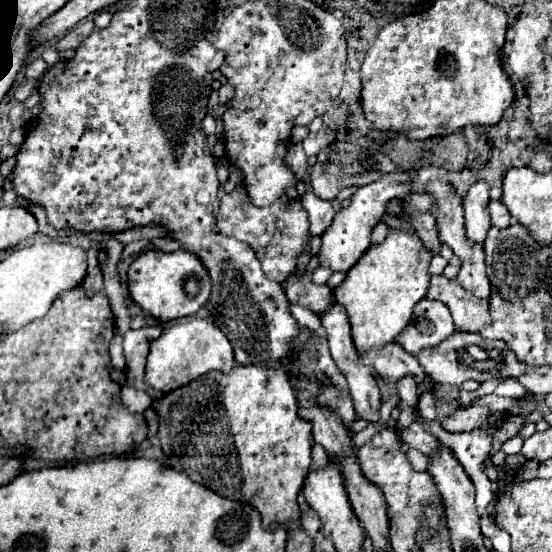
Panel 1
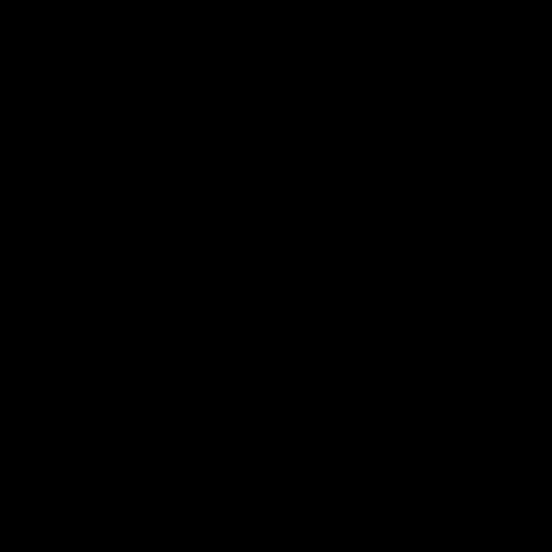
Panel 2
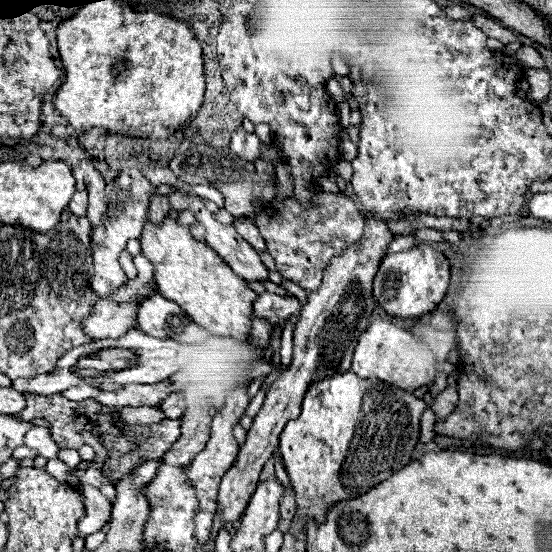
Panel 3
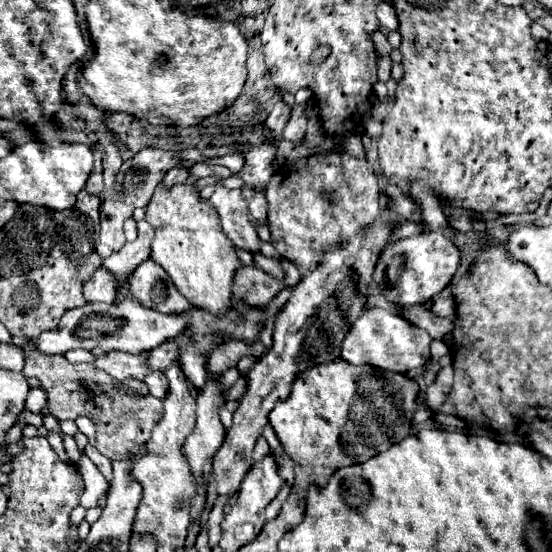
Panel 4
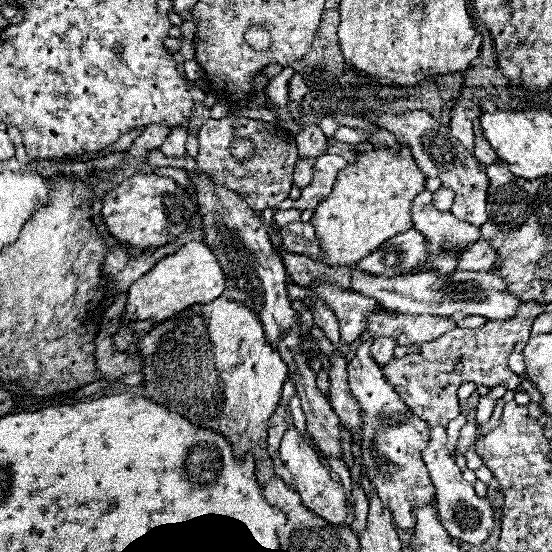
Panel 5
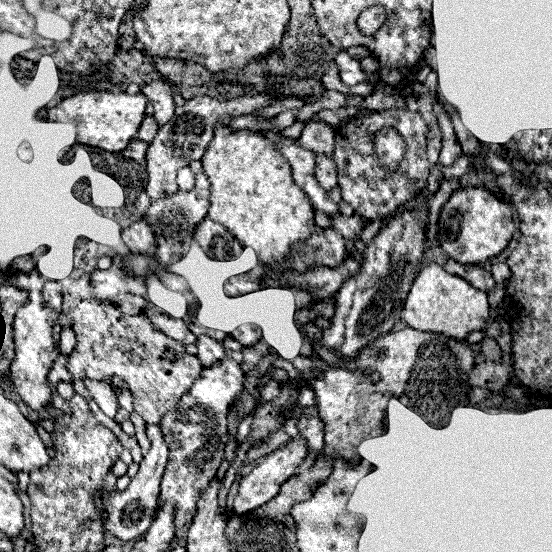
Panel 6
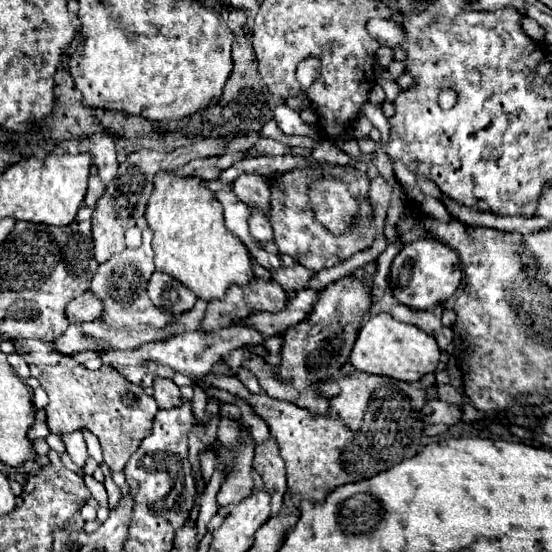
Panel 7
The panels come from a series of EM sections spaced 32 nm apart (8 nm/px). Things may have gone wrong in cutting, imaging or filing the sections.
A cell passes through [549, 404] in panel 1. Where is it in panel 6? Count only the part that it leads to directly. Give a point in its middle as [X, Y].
[53, 296]

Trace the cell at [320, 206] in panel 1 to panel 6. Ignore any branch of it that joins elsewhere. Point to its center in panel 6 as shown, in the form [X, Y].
[327, 177]

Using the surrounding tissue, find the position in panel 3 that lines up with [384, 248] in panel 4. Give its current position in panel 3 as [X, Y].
[378, 264]

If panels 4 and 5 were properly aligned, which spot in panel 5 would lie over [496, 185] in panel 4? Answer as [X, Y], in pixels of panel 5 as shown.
[67, 126]

